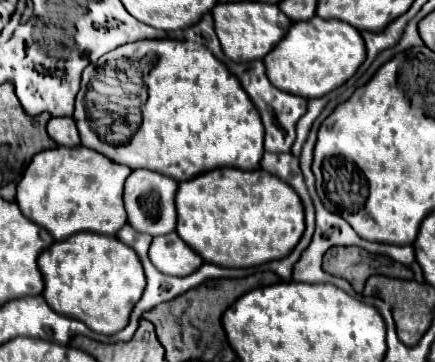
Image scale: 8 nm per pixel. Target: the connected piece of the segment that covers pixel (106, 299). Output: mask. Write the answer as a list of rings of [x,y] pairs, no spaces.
[[[78,232],[62,242],[54,242],[38,258],[46,288],[44,298],[56,312],[82,320],[90,330],[116,334],[146,288],[146,276],[138,254],[114,236]]]

